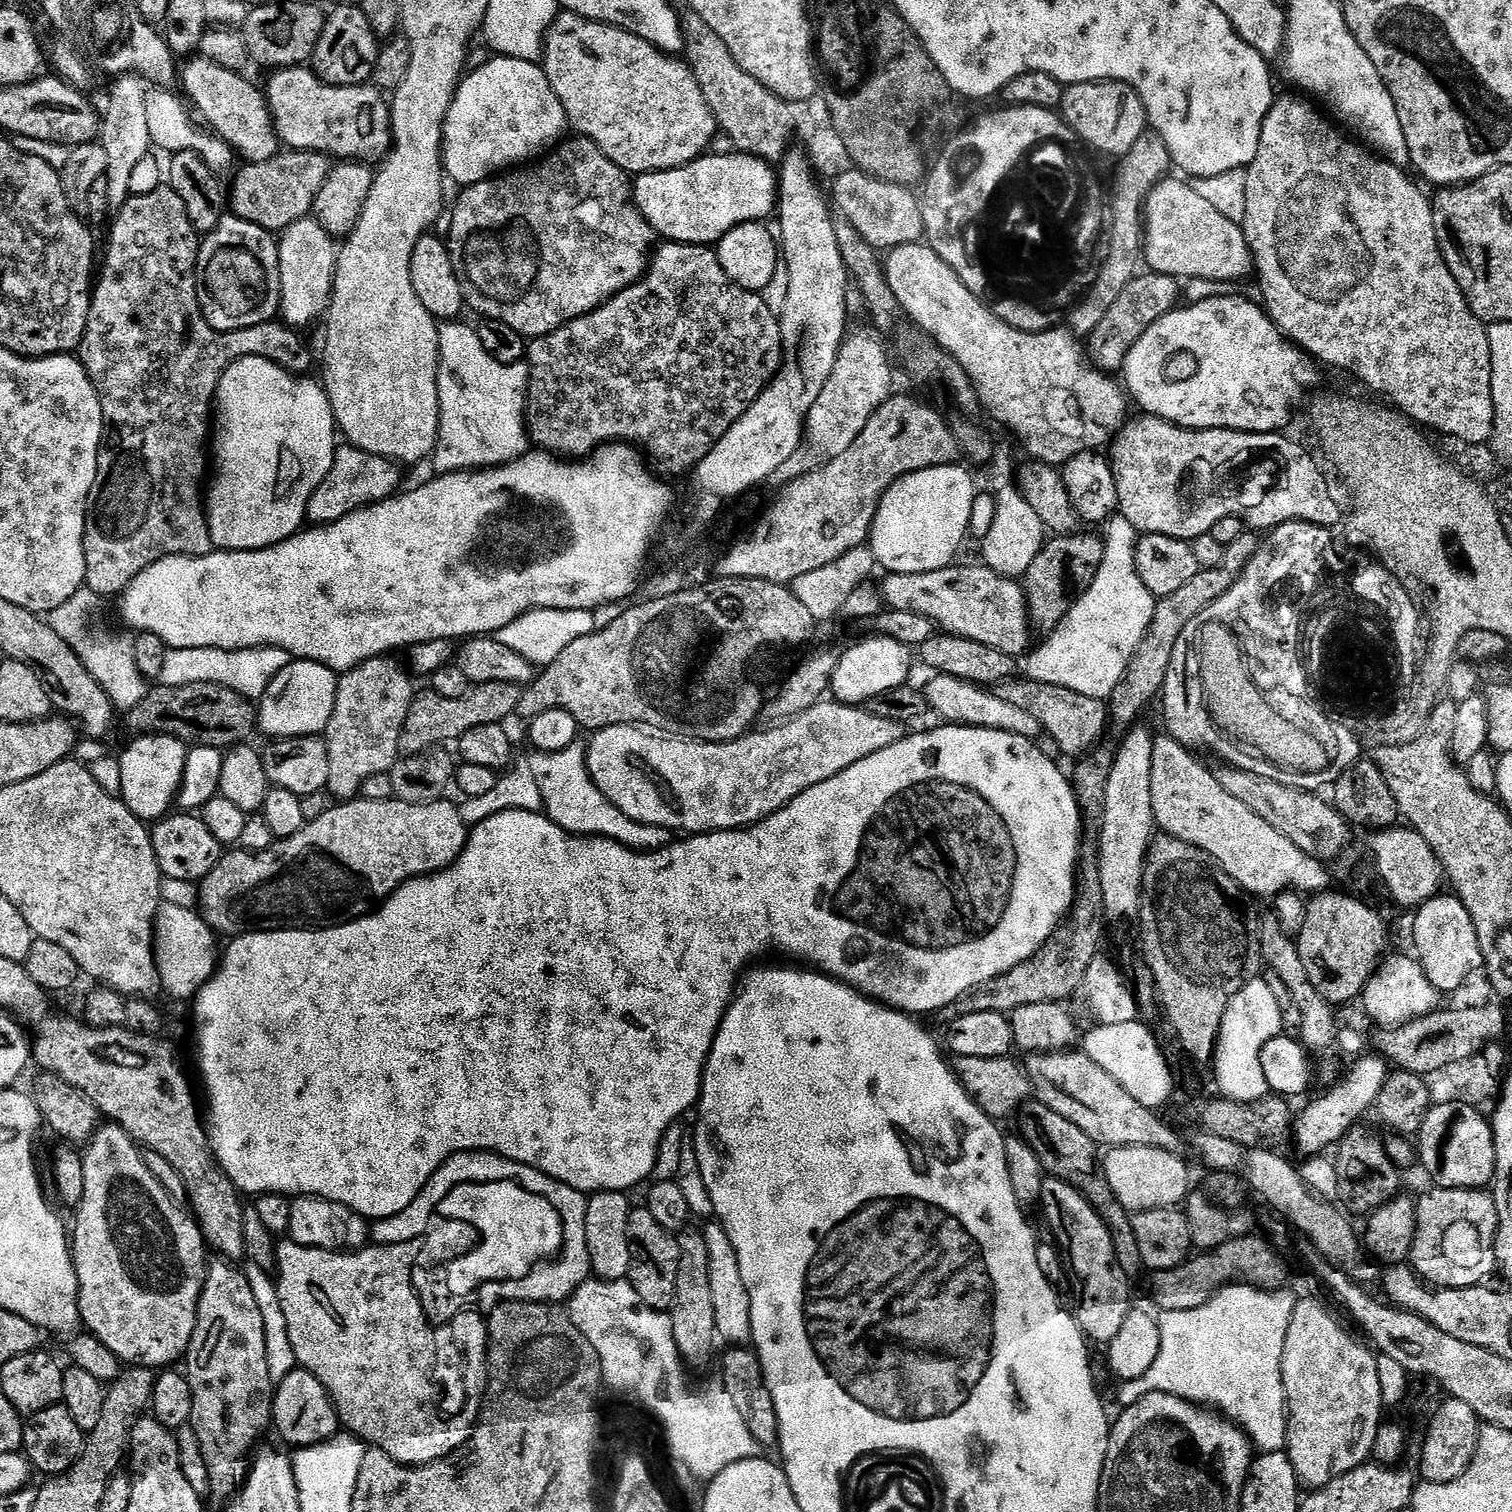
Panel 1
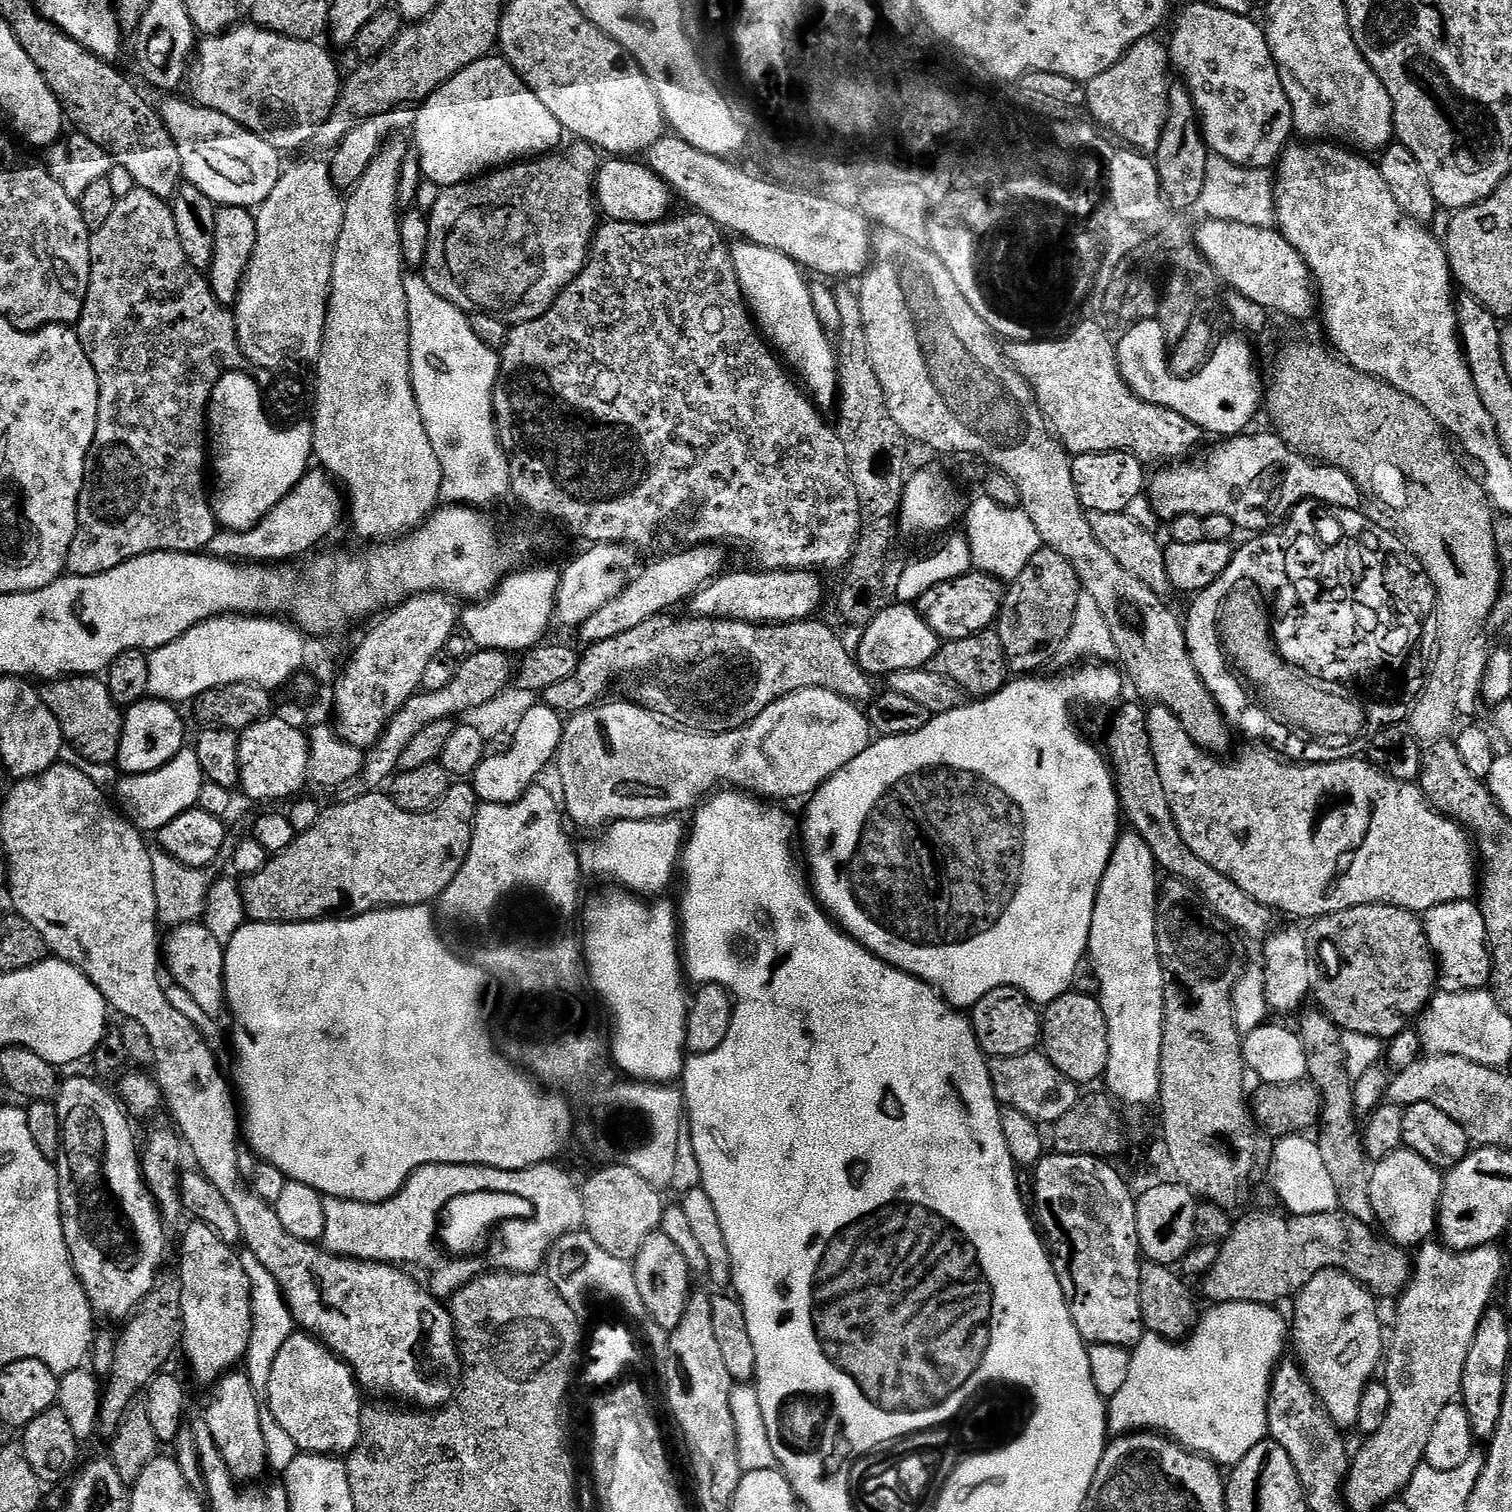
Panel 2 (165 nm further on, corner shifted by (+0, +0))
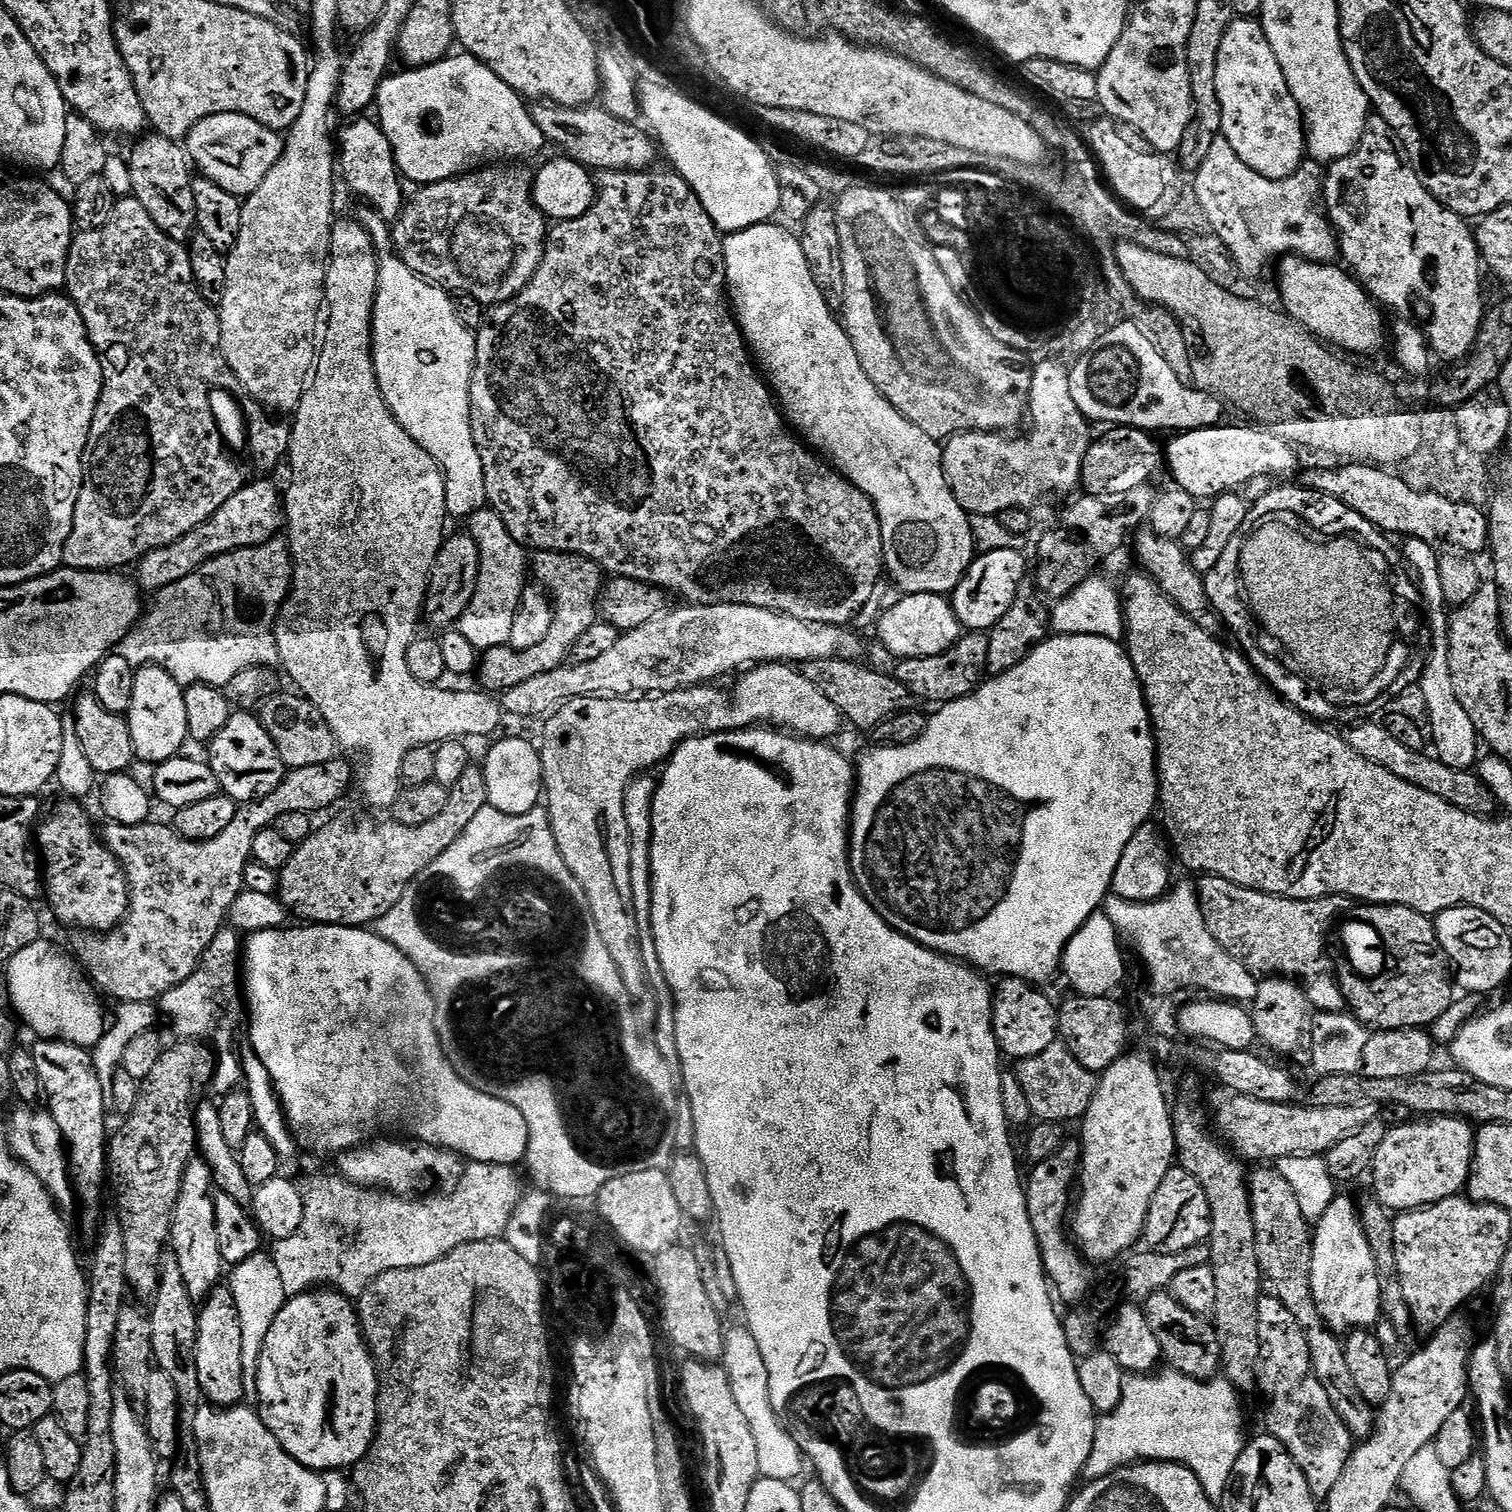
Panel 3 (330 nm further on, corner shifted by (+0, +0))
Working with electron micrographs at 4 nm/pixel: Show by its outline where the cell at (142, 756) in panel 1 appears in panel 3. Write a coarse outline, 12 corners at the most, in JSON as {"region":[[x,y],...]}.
{"region":[[135,669],[126,713],[136,760],[179,757],[190,737],[184,689]]}

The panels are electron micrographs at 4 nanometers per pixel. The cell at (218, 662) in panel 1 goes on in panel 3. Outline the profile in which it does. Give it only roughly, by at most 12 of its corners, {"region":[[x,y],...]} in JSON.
{"region":[[287,539],[155,593],[118,653],[183,689],[279,665]]}

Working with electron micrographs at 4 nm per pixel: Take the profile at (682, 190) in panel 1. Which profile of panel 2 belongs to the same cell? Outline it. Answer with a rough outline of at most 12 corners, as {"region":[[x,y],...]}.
{"region":[[632,158],[596,169],[594,200],[608,220],[657,224],[670,189]]}

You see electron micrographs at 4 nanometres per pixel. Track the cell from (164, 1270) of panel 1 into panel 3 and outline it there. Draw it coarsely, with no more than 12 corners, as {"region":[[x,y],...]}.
{"region":[[40,1038],[30,1051],[70,1153],[84,1224],[106,1180],[106,1090],[89,1049]]}

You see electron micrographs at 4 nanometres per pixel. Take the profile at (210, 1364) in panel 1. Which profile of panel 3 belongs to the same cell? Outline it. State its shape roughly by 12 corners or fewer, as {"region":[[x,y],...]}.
{"region":[[189,1159],[172,1215],[171,1251],[203,1301],[226,1265],[212,1172]]}

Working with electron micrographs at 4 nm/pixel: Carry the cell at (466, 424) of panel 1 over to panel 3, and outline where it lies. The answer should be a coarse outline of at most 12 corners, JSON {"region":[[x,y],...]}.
{"region":[[380,258],[372,357],[386,406],[444,471],[449,517],[488,504],[478,340],[453,297]]}

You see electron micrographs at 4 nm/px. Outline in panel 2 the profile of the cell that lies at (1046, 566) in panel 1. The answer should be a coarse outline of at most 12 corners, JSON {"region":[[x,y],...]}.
{"region":[[1042,547],[996,623],[1011,673],[1057,655],[1082,585]]}

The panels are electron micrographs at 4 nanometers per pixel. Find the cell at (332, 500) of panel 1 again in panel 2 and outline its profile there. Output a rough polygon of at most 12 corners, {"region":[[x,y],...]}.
{"region":[[310,470],[262,522],[217,531],[207,551],[288,560],[345,519],[337,481]]}

